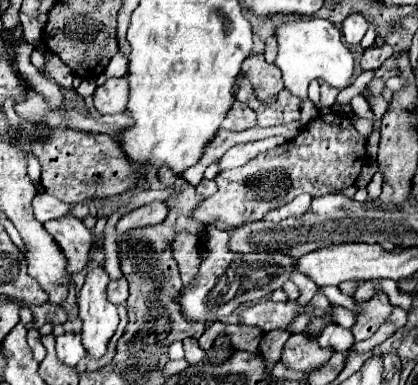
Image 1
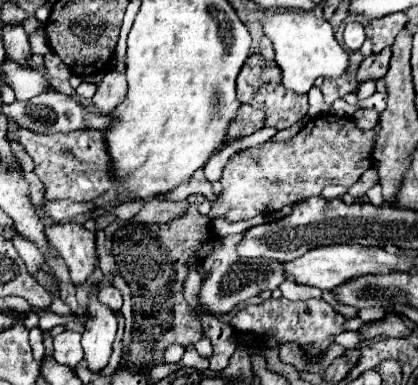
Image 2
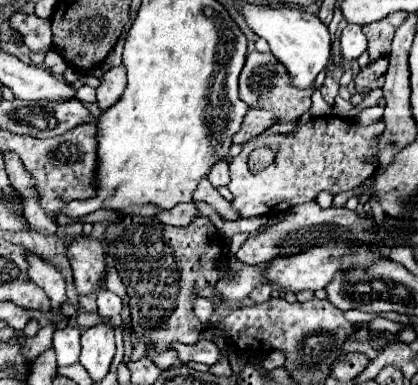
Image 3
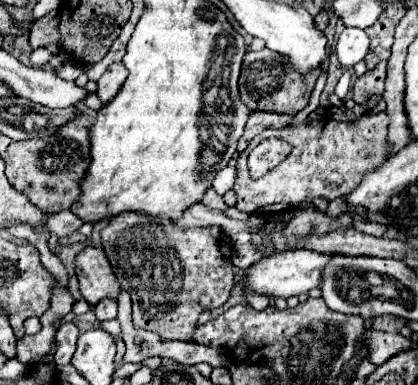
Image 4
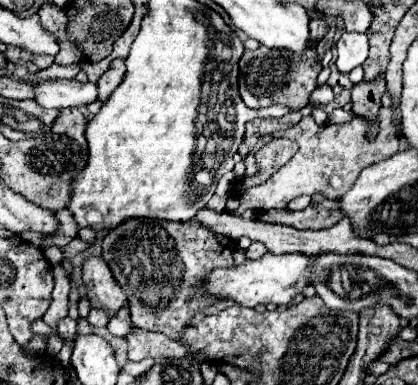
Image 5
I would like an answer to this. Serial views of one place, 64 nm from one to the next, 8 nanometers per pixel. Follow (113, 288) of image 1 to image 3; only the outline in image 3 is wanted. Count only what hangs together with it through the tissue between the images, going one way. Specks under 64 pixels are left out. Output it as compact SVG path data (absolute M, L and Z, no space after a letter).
M102 288L98 292L98 314L102 318L118 318L122 310L122 298L116 296L114 292Z

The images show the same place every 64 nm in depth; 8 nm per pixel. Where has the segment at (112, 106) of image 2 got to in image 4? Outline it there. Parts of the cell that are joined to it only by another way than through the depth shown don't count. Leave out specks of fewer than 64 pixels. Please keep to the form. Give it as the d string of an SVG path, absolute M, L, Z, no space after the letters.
M122 62L118 64L112 64L104 74L102 78L98 80L98 98L102 100L102 104L106 106L108 102L114 100L114 96L120 92L122 84L126 82L126 76L128 76L128 70L124 68Z

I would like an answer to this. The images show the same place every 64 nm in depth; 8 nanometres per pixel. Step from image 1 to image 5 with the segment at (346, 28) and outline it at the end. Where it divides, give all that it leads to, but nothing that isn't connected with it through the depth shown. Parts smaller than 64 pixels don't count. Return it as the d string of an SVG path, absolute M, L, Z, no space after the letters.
M346 30L342 32L340 40L336 42L336 50L338 50L336 66L342 74L346 74L368 58L368 36Z

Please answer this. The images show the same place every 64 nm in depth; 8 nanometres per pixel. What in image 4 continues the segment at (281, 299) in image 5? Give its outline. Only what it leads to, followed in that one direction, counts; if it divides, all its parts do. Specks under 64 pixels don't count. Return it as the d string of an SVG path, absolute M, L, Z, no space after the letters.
M288 250L288 252L278 252L272 254L248 270L244 270L244 288L254 290L260 294L268 294L270 298L290 298L290 296L300 296L304 292L310 292L312 288L320 288L322 272L328 266L332 258L340 254L322 254L322 252L312 252L312 250Z

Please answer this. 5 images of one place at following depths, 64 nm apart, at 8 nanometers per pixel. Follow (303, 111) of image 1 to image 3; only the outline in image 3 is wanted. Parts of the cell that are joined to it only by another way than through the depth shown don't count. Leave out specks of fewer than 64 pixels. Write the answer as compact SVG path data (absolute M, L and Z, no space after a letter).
M238 4L248 26L264 40L268 40L272 54L284 64L292 86L300 90L312 88L320 72L328 72L334 66L332 40L328 26L314 14L290 4Z

